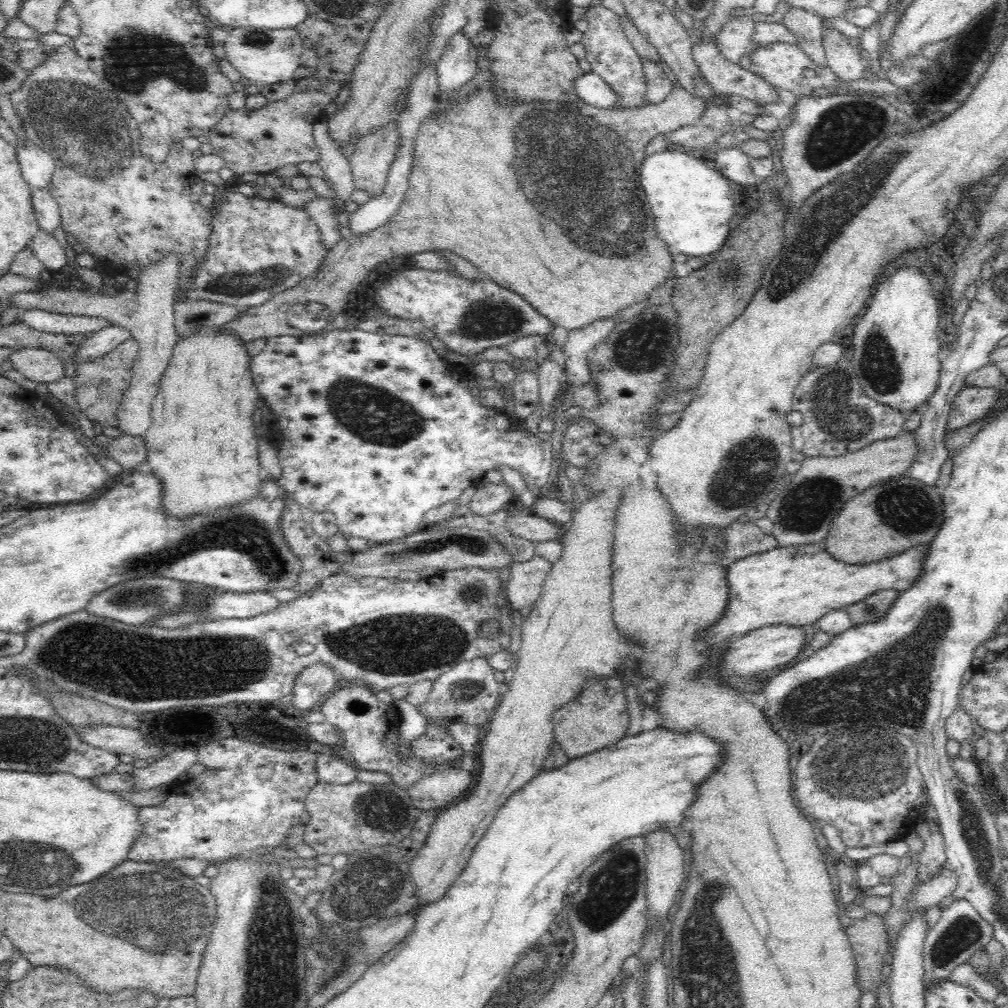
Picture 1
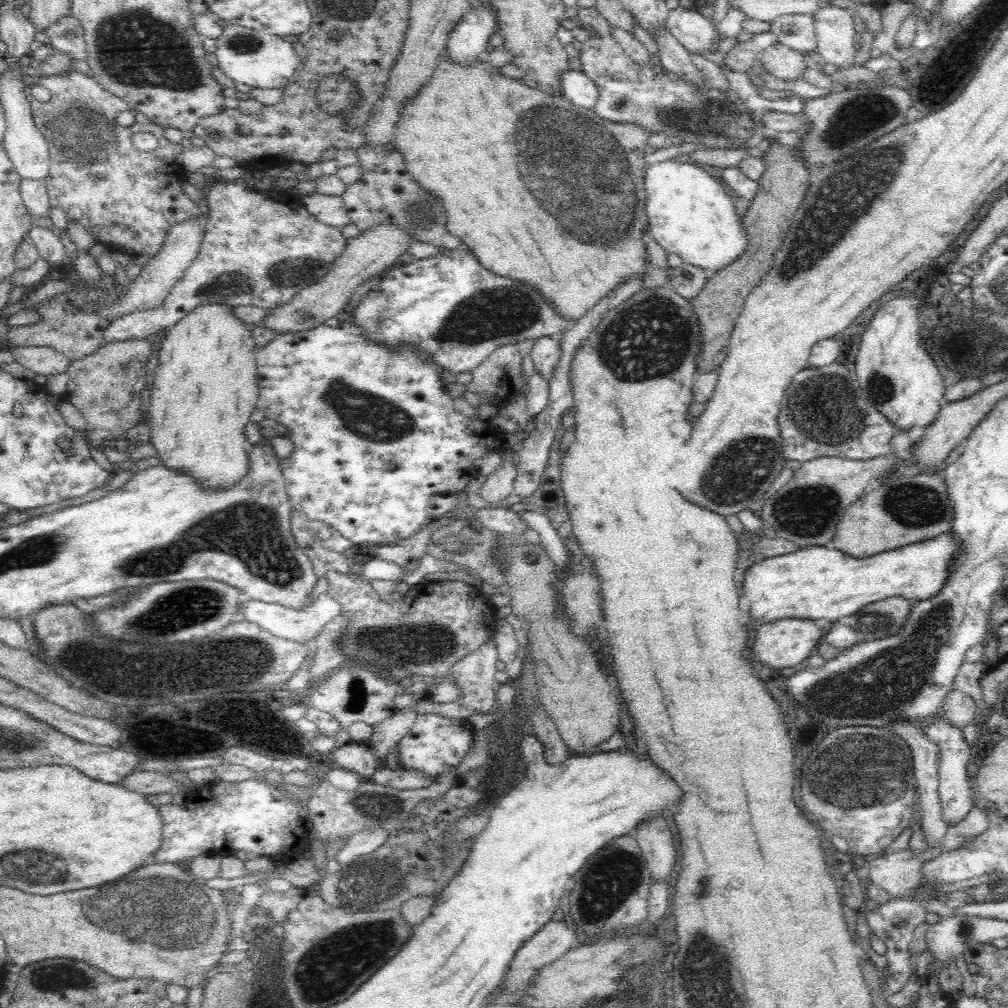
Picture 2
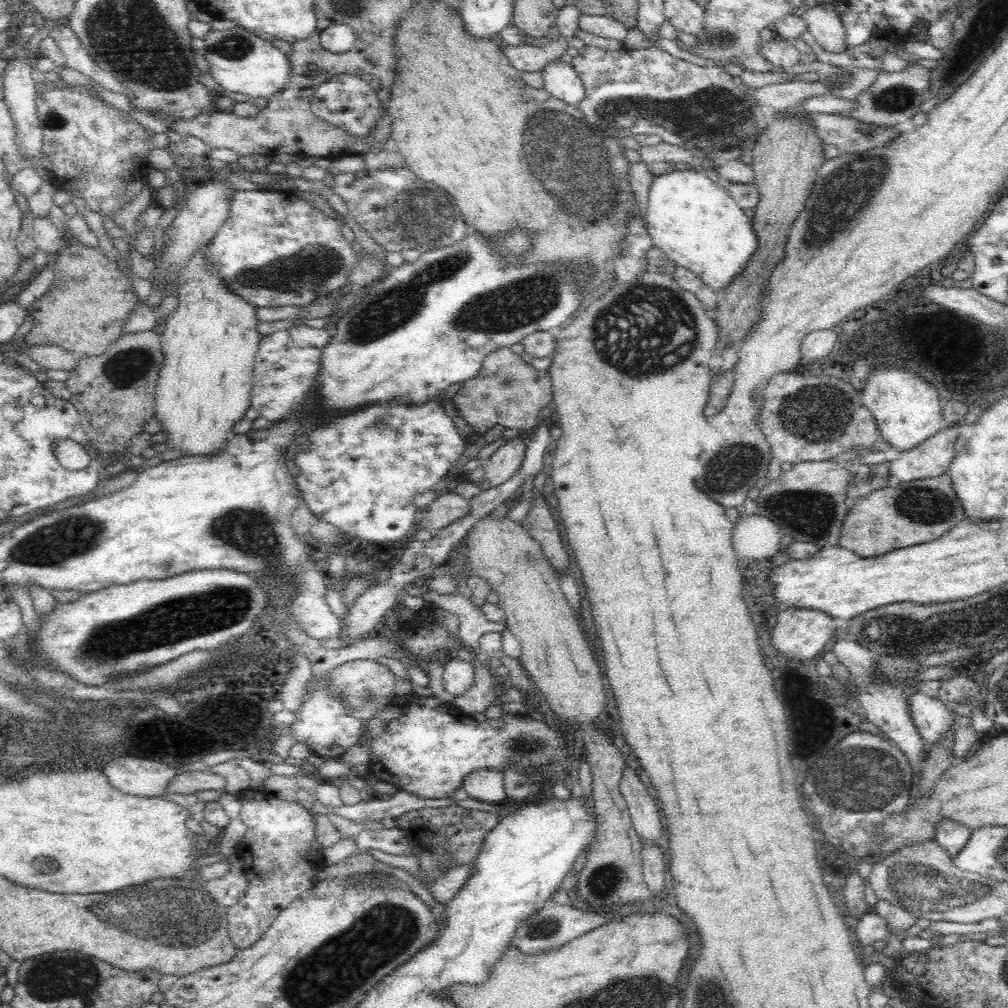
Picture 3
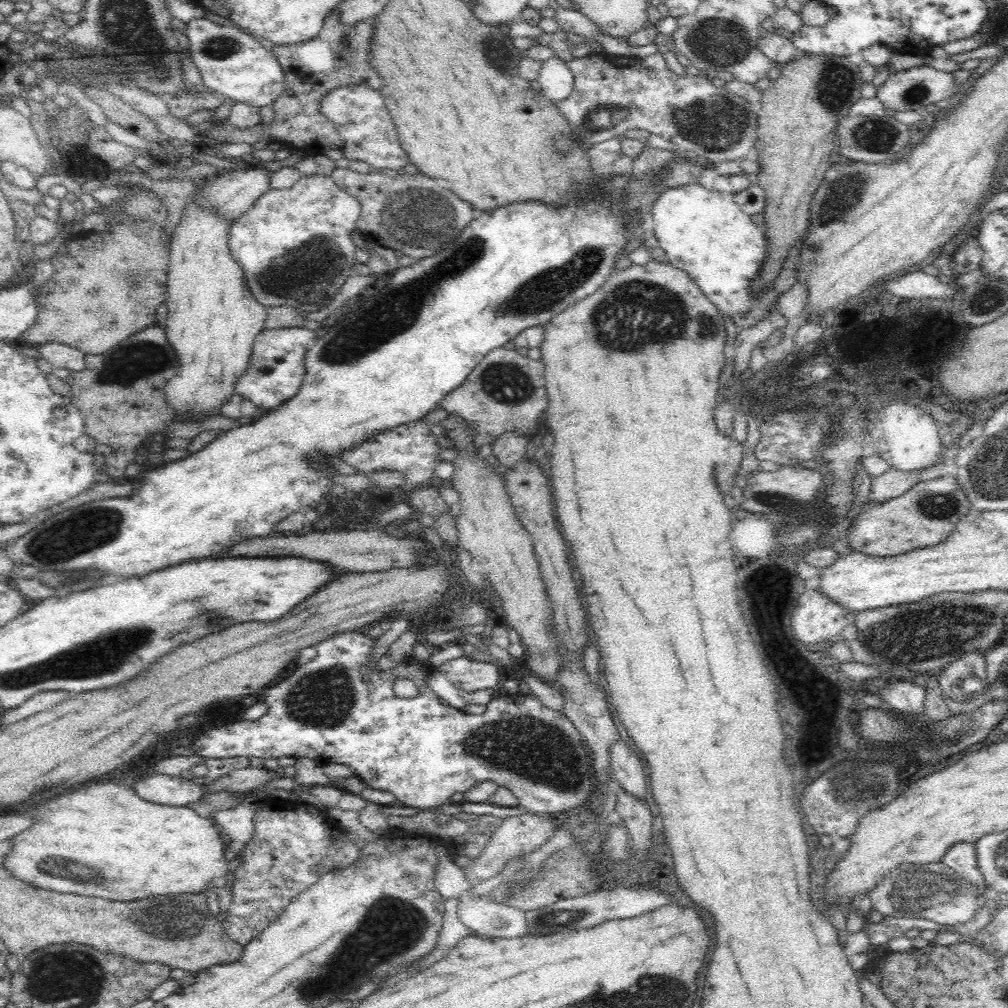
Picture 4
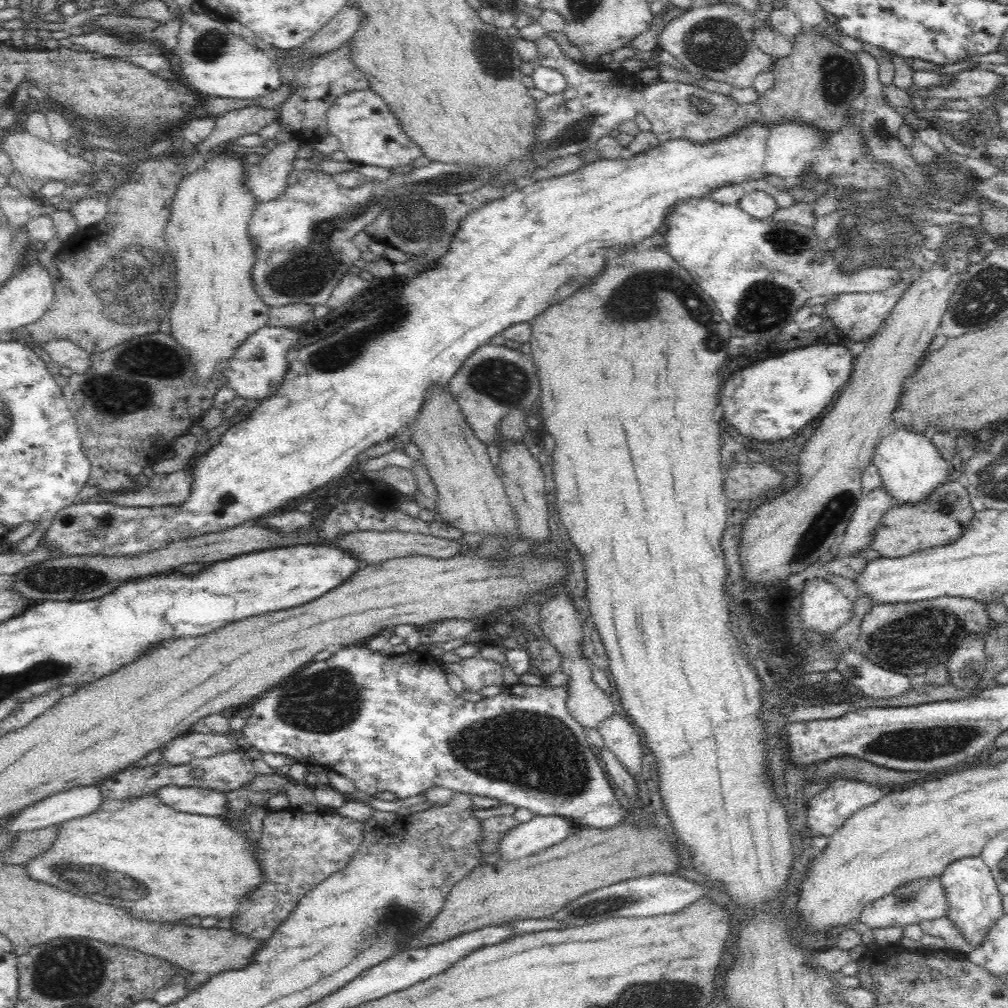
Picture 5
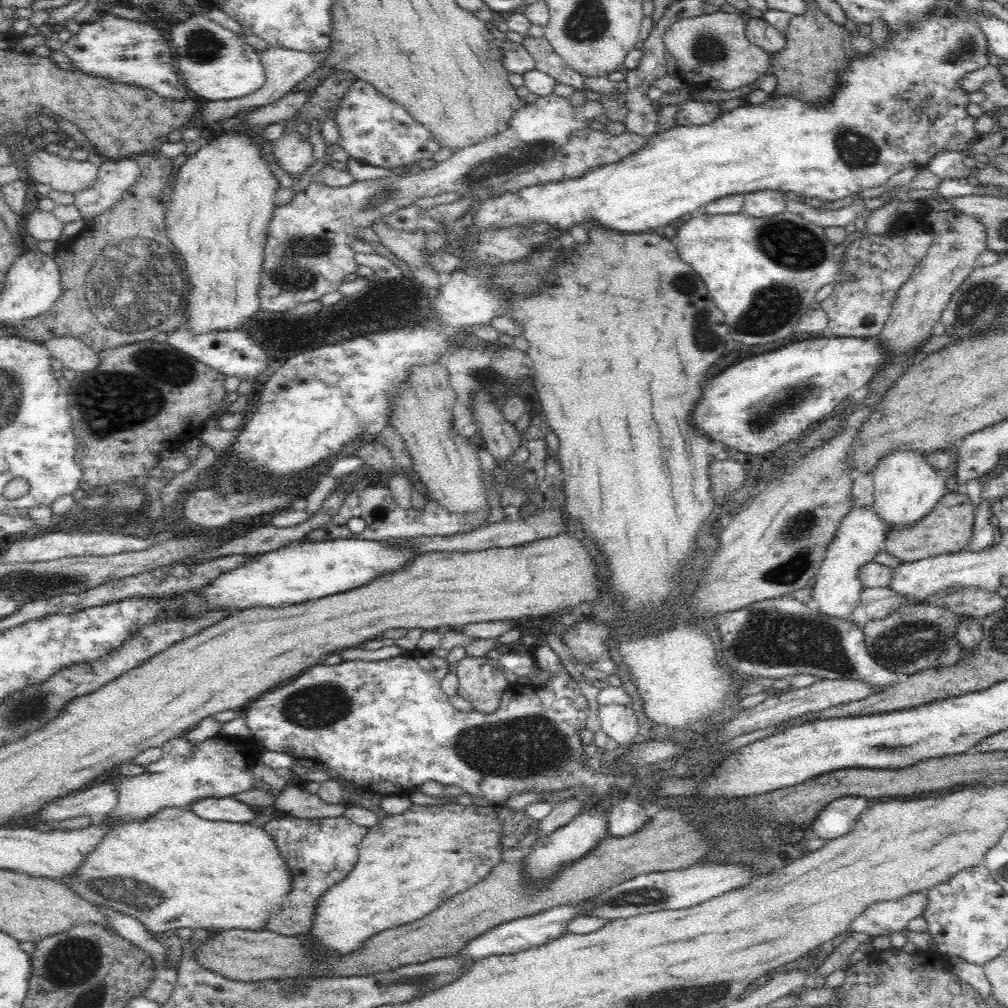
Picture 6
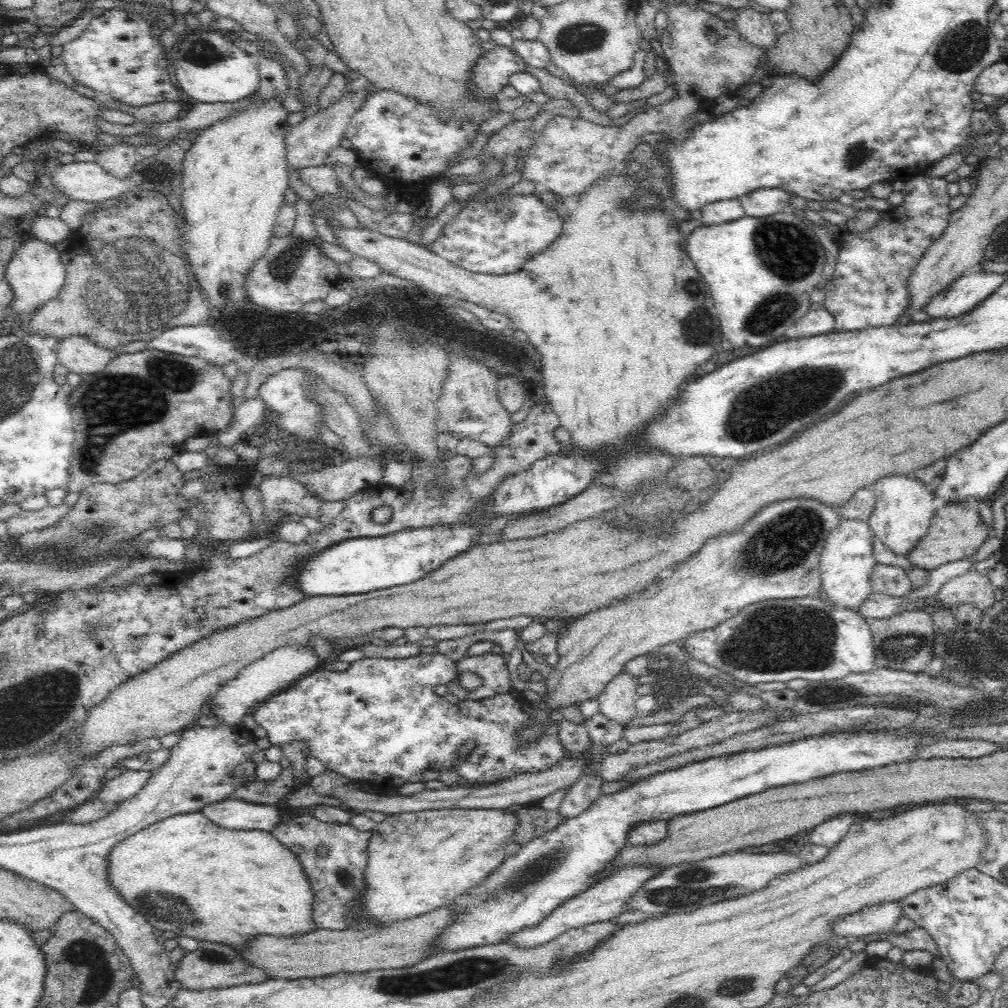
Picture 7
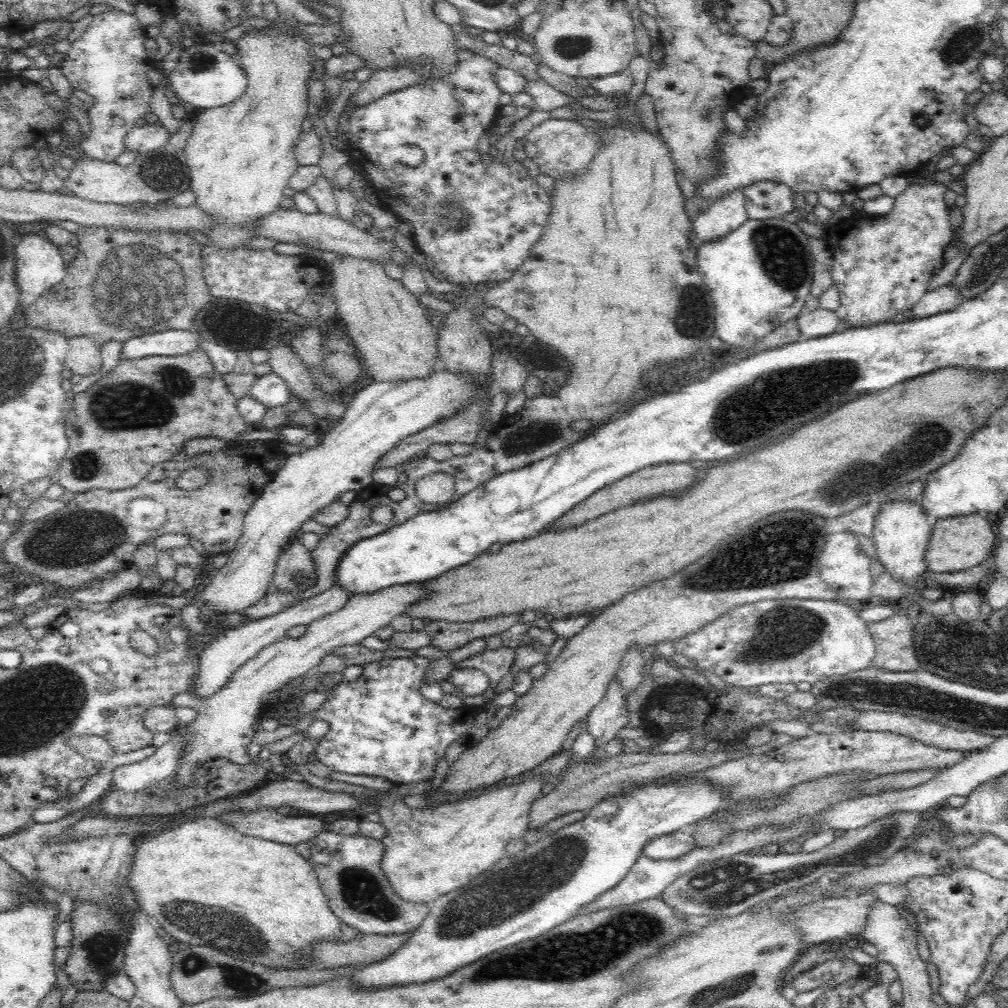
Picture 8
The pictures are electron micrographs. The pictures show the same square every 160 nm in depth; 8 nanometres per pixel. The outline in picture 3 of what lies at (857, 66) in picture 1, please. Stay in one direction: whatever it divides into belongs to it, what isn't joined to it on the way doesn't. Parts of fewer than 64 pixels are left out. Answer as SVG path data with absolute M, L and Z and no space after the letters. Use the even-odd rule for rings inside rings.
M817 4L802 10L808 30L817 44L830 54L844 54L846 45L846 27L841 14Z

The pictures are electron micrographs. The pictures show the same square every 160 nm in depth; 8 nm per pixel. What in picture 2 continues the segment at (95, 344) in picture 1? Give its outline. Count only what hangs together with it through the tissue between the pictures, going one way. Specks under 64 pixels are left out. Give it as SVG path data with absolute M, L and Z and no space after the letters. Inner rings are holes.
M221 181L210 188L205 203L208 204L209 216L198 256L185 269L184 276L171 288L162 306L112 320L108 328L102 332L100 346L114 341L142 340L162 328L171 329L180 319L192 314L204 303L274 309L292 300L292 296L304 286L318 282L346 248L347 238L342 235L341 229L318 221L304 208L300 197L290 196L287 192L248 191L241 182Z

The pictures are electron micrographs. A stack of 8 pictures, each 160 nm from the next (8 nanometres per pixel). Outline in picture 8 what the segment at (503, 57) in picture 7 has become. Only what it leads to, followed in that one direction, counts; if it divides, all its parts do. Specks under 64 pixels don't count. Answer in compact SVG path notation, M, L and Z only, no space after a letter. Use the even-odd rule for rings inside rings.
M473 53L468 58L460 60L452 68L452 72L445 77L436 80L428 79L423 84L419 83L418 85L408 86L407 88L384 94L384 96L374 100L374 102L356 108L356 110L352 111L349 118L349 144L346 146L348 157L352 164L365 174L365 180L370 181L373 192L376 193L379 200L379 205L393 212L398 219L410 222L410 226L414 228L412 239L418 252L424 252L425 262L429 266L429 270L433 270L433 274L437 274L437 278L442 281L450 280L454 283L476 284L476 282L494 283L508 280L515 270L518 270L519 266L525 263L531 248L540 240L551 213L551 197L548 196L542 186L528 176L526 168L520 162L510 162L507 166L503 164L503 160L500 157L493 162L488 155L482 157L476 151L478 138L480 138L483 132L494 128L495 120L500 115L501 104L499 99L502 91L500 91L500 87L498 87L493 77L494 72L498 72L500 68L502 68L500 64L492 61L492 59ZM409 146L420 147L424 151L424 162L418 167L400 167L400 163L402 163L400 156L403 153L401 150Z

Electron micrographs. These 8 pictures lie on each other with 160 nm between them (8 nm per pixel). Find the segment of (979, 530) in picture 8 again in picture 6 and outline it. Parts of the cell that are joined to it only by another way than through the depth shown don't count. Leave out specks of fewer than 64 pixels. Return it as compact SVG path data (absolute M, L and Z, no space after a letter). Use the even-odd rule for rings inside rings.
M957 490L944 494L918 523L904 527L888 527L882 550L902 562L914 563L920 558L952 553L968 548L971 543L976 506L966 493Z

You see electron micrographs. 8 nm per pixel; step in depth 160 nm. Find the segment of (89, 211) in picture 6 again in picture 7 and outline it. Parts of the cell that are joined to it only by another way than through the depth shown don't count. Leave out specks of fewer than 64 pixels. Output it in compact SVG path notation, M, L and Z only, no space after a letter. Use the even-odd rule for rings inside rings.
M124 143L102 147L98 152L95 152L95 156L95 163L107 174L119 180L130 178L130 174L134 172L134 168L141 158L136 153L134 146Z

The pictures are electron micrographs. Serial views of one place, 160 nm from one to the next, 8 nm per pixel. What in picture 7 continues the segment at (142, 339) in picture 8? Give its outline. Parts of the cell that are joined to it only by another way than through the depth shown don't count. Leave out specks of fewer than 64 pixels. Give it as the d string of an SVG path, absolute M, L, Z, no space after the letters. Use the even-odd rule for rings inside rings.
M176 326L146 342L147 348L204 359L220 367L237 363L242 357L239 348L226 342L212 326Z

